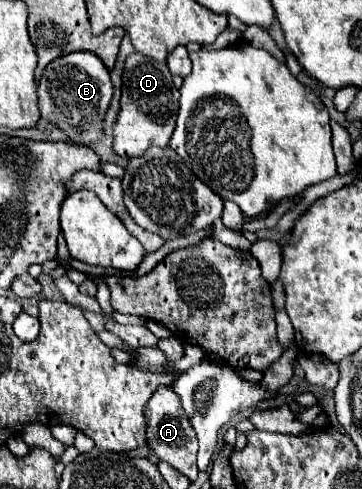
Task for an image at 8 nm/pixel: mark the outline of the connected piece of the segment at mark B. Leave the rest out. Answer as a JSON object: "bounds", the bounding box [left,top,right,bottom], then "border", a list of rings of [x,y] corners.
{"bounds":[38,53,114,145],"border":[[[72,53],[52,61],[38,85],[38,109],[40,115],[56,125],[76,143],[88,145],[104,137],[104,117],[108,113],[110,101],[114,97],[114,85],[110,81],[110,71],[104,67],[102,59],[92,53]]]}

